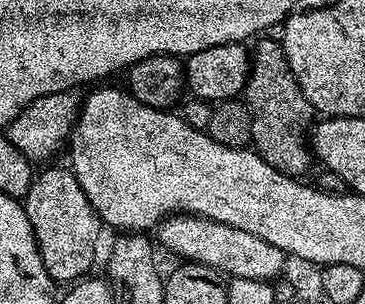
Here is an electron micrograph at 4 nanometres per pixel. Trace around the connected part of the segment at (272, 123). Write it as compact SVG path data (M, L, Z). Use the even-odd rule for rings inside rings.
M271 36L260 37L254 43L255 50L253 46L250 51L251 71L247 77L245 101L251 110L251 140L254 149L270 166L283 174L303 176L313 163L307 135L313 122L313 108L305 92L301 92L301 84L297 84L293 68L289 68L282 41L275 39L274 42L267 37Z

